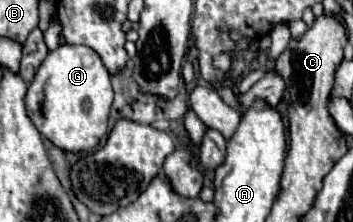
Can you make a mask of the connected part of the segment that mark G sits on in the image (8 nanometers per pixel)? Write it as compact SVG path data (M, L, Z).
M58 45L56 51L50 51L48 57L42 61L34 81L28 87L28 93L24 97L26 103L26 113L34 127L44 135L48 141L52 141L58 149L62 151L92 151L100 139L108 133L108 113L112 105L112 85L110 85L110 73L102 65L98 53L94 49L84 47L84 45Z

